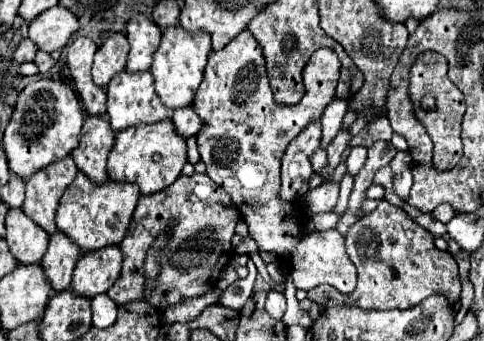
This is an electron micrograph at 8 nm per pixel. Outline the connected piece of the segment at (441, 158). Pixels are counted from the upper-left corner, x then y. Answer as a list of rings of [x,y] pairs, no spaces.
[[[427,51],[423,55],[419,55],[417,63],[413,65],[413,71],[411,71],[411,91],[409,91],[409,97],[411,101],[415,103],[415,107],[421,103],[421,95],[427,95],[431,93],[435,99],[437,99],[437,105],[425,113],[419,113],[417,117],[421,119],[421,123],[425,123],[427,131],[429,131],[429,137],[433,139],[435,143],[435,149],[433,149],[433,165],[439,169],[439,171],[445,171],[445,169],[451,169],[459,163],[461,155],[463,155],[463,145],[461,145],[461,117],[465,113],[465,99],[461,95],[461,91],[449,81],[447,77],[447,61],[443,55],[439,53],[433,53],[433,51]]]

